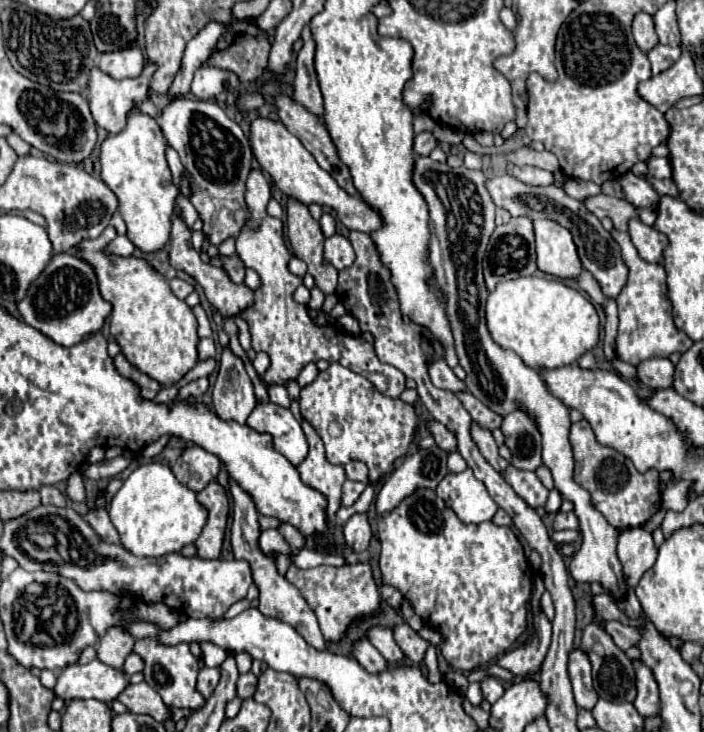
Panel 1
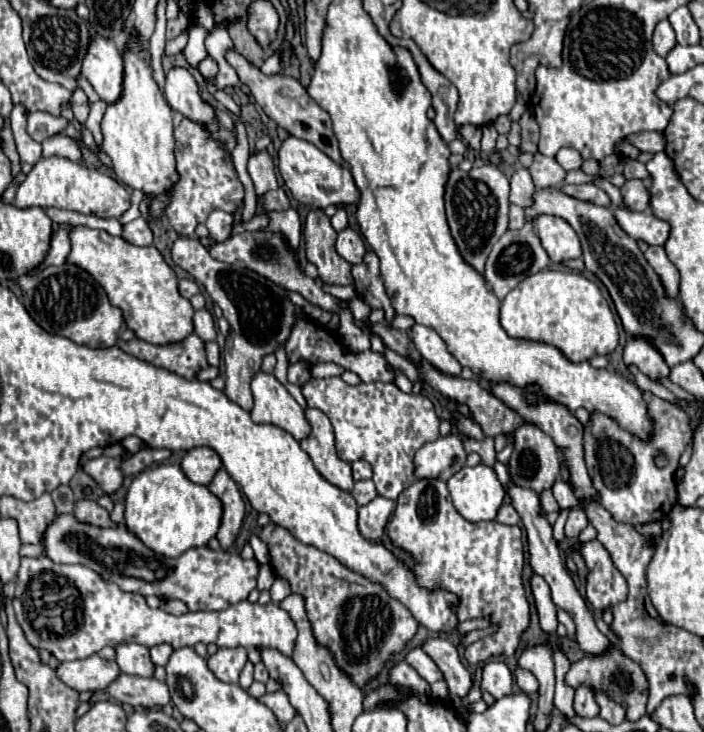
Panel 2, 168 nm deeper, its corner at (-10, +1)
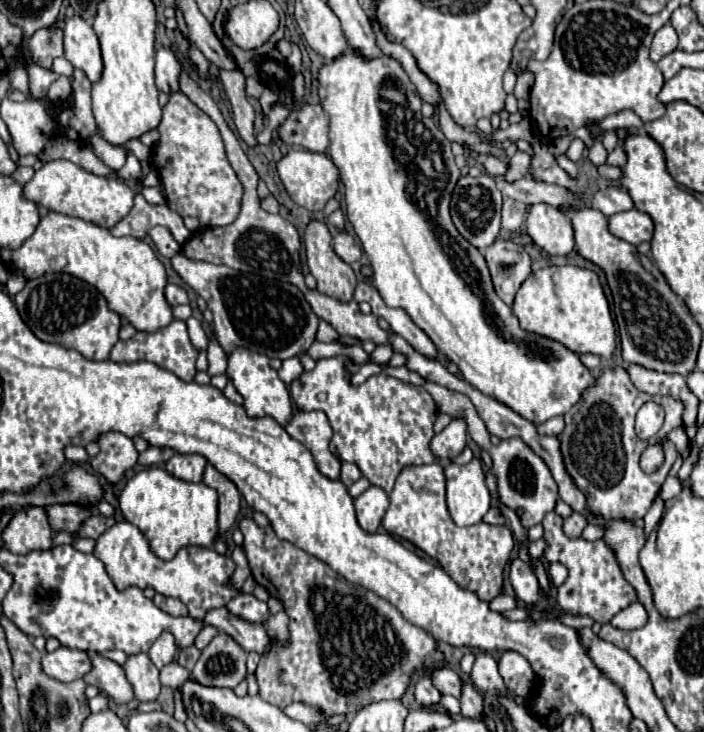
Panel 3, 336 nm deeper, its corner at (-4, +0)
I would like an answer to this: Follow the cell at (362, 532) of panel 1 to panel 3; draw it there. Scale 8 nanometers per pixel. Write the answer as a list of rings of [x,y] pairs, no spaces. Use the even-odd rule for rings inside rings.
[[[370,486],[362,496],[354,500],[356,504],[356,518],[364,532],[374,534],[380,528],[382,516],[388,510],[388,496],[382,488]]]

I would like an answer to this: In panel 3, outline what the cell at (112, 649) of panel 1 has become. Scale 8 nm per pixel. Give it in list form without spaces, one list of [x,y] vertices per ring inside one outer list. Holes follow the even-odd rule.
[[[130,654],[126,658],[124,672],[140,702],[158,698],[158,694],[160,694],[158,668],[150,662],[148,654]]]

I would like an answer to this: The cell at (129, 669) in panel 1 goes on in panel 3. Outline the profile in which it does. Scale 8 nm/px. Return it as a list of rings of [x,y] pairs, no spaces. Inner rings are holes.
[[[164,632],[164,634],[152,644],[152,648],[148,650],[148,656],[150,656],[150,660],[152,660],[152,664],[154,664],[156,668],[164,668],[166,664],[174,662],[176,650],[178,650],[178,648],[176,648],[176,644],[174,644],[174,636],[168,634],[168,632]]]

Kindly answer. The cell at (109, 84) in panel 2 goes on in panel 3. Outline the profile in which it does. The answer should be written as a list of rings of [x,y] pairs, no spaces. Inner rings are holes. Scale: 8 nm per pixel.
[[[80,16],[68,18],[64,26],[64,58],[68,58],[74,68],[84,70],[90,82],[100,80],[100,70],[104,70],[100,42],[96,32]]]

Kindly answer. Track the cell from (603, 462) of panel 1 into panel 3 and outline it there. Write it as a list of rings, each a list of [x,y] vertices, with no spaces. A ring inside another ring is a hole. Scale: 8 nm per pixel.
[[[608,366],[604,368],[602,376],[596,380],[592,388],[588,388],[580,402],[564,416],[566,428],[562,432],[562,454],[570,476],[574,478],[576,486],[586,494],[588,508],[602,518],[620,518],[620,520],[640,520],[650,510],[652,502],[656,500],[662,482],[666,480],[672,464],[676,462],[678,454],[674,444],[664,442],[666,462],[654,474],[642,472],[638,466],[640,452],[654,442],[664,440],[666,432],[682,424],[682,402],[672,400],[668,396],[650,396],[632,384],[626,368]],[[654,400],[664,406],[666,420],[658,434],[648,440],[640,440],[634,432],[634,418],[636,412],[642,408],[644,402]]]

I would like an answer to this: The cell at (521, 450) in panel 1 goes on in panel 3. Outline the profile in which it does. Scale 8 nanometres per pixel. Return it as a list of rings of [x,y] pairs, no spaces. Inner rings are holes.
[[[522,438],[502,440],[498,446],[490,448],[490,456],[494,462],[492,472],[498,478],[498,494],[502,504],[512,508],[520,516],[522,526],[526,528],[542,522],[544,514],[554,510],[558,500],[558,488],[546,462],[540,456],[532,454],[532,450],[528,450],[528,444]]]

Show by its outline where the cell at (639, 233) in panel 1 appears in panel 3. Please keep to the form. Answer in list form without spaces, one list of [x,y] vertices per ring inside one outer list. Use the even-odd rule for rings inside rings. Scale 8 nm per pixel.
[[[628,210],[628,212],[618,212],[608,218],[610,232],[634,246],[642,242],[650,242],[654,234],[654,222],[648,214],[640,210]]]

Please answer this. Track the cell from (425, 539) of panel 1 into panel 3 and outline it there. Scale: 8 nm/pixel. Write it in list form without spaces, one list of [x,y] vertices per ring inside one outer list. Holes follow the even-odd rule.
[[[440,464],[410,466],[400,472],[390,492],[390,508],[382,520],[388,534],[406,538],[416,548],[434,558],[442,570],[464,590],[474,592],[480,600],[492,600],[502,594],[504,566],[514,548],[514,536],[508,526],[490,526],[486,522],[460,528],[452,522],[446,508],[444,470]]]

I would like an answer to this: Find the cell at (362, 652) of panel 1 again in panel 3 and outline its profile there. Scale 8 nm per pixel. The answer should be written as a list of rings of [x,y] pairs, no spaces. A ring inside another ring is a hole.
[[[424,676],[416,682],[414,686],[414,696],[416,696],[416,702],[422,704],[422,706],[430,706],[430,704],[436,704],[440,702],[440,692],[432,686],[430,678]]]

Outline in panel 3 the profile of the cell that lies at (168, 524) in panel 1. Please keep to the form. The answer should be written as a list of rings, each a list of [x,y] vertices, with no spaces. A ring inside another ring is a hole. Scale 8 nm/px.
[[[152,466],[130,478],[120,494],[124,518],[138,526],[152,552],[162,560],[172,560],[182,546],[210,548],[218,534],[218,494],[204,482],[186,482],[166,470]]]

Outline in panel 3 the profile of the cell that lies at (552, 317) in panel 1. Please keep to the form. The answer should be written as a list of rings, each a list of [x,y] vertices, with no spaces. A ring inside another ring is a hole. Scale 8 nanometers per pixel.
[[[548,266],[532,272],[516,292],[512,312],[520,328],[556,340],[576,354],[596,354],[610,358],[616,348],[616,330],[610,306],[598,276],[578,266]]]

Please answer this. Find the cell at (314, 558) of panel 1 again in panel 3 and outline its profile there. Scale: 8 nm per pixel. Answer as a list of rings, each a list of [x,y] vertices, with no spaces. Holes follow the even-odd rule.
[[[118,522],[108,528],[96,540],[94,554],[104,562],[104,568],[118,590],[126,590],[130,586],[144,590],[150,586],[162,596],[182,600],[188,606],[192,618],[204,618],[208,610],[224,608],[236,594],[240,594],[230,586],[232,574],[236,570],[236,564],[230,556],[222,556],[212,548],[186,546],[172,560],[164,562],[150,550],[144,534],[130,522]]]

